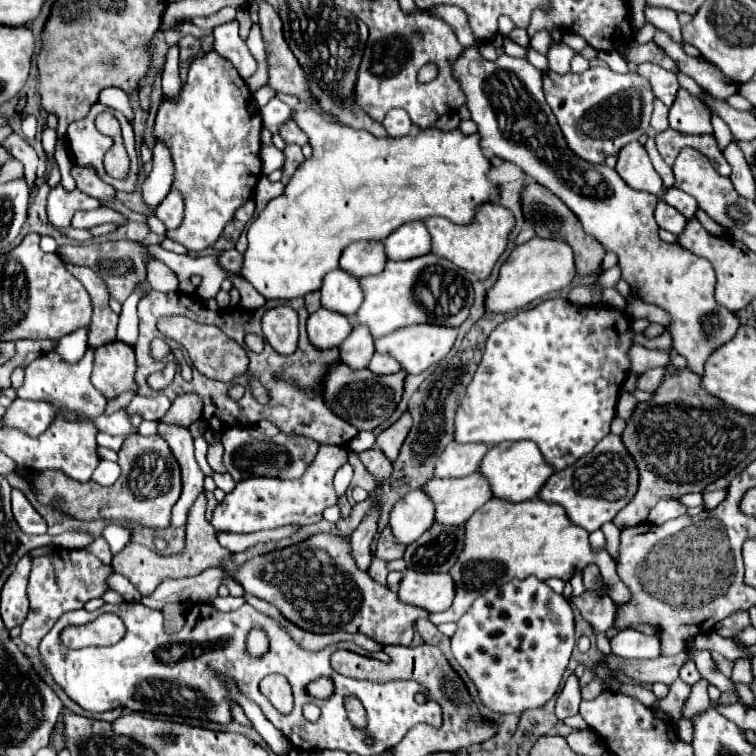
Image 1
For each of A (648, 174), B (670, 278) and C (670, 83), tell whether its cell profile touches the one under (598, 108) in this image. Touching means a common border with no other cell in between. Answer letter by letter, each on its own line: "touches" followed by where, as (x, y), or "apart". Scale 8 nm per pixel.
A: touches (626, 144)
B: touches (561, 129)
C: touches (648, 81)

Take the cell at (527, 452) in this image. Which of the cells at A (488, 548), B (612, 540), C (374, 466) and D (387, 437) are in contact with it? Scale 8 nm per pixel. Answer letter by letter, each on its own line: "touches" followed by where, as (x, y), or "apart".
A: touches (513, 502)
B: apart
C: apart
D: apart

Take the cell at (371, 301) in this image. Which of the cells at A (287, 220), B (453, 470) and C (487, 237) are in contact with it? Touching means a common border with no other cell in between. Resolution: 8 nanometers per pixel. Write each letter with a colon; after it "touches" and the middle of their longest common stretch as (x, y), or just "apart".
A: apart
B: apart
C: touches (452, 262)

